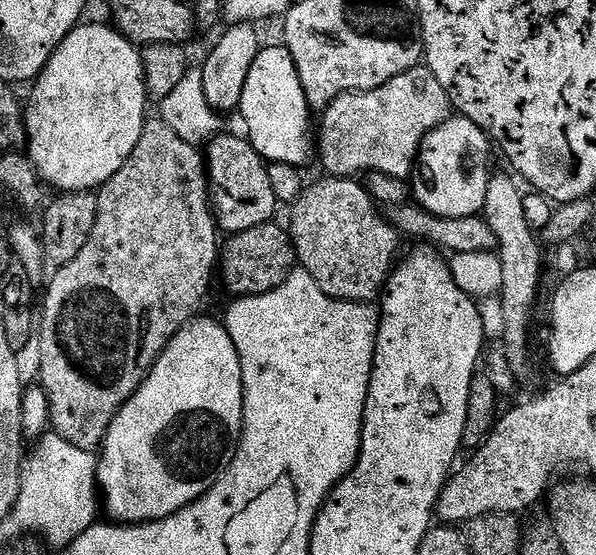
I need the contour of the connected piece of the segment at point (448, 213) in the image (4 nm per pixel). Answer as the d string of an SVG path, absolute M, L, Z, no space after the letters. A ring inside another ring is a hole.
M460 114L450 115L438 128L431 130L431 134L427 134L421 143L415 165L416 171L421 171L421 176L412 177L412 199L431 215L443 219L477 216L484 209L487 198L491 175L489 148L489 136L479 126L475 126L475 122Z

